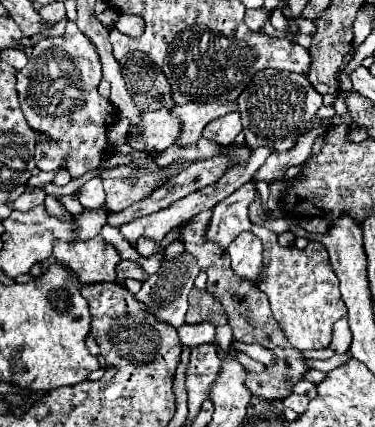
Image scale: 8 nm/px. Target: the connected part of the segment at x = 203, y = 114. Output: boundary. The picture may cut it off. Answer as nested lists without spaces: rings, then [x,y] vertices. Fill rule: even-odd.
[[[185,103],[175,105],[171,111],[181,121],[181,135],[177,137],[177,145],[191,145],[201,139],[201,131],[209,121],[225,115],[227,111],[237,111],[237,103]]]

